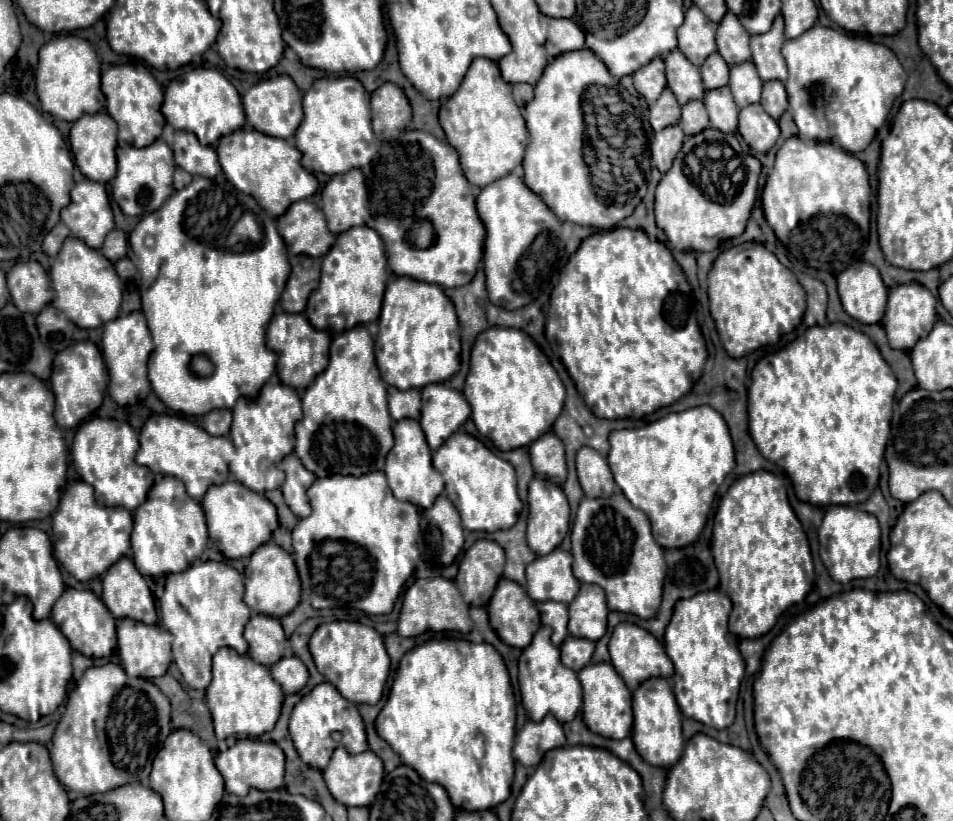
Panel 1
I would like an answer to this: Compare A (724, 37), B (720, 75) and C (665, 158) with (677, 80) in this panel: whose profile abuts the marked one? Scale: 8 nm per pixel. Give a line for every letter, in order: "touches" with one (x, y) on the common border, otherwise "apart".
A: apart
B: touches (701, 79)
C: apart

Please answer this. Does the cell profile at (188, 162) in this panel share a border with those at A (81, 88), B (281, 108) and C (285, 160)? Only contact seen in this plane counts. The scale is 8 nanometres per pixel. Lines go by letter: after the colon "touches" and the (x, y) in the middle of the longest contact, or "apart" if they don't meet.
A: apart
B: apart
C: touches (217, 159)

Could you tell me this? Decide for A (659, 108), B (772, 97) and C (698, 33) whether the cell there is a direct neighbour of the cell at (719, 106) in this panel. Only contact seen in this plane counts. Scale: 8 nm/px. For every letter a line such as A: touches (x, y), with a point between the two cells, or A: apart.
A: apart
B: apart
C: apart

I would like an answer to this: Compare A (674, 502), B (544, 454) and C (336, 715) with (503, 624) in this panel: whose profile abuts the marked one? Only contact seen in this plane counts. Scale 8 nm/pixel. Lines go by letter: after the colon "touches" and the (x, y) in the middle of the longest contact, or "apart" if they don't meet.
A: apart
B: apart
C: apart

